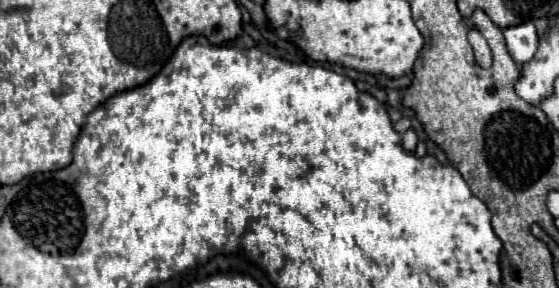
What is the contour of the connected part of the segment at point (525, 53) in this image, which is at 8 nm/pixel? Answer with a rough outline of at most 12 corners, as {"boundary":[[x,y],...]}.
{"boundary":[[532,21],[506,27],[512,59],[534,57],[540,37]]}

